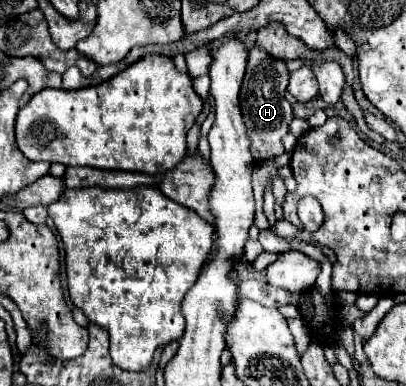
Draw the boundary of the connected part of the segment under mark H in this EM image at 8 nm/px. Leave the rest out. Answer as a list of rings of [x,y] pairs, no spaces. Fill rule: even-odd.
[[[257,47],[249,51],[247,73],[243,79],[243,89],[241,89],[241,109],[247,123],[247,133],[253,141],[253,157],[257,161],[273,159],[285,153],[281,139],[283,135],[287,135],[289,121],[293,119],[293,109],[289,101],[285,99],[287,81],[289,81],[289,71],[285,67],[285,61],[277,61]]]

